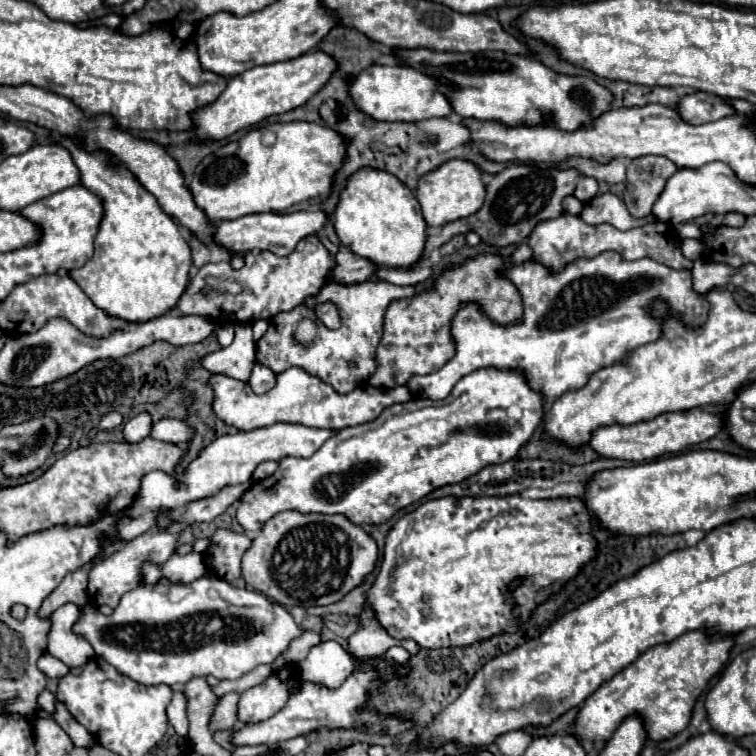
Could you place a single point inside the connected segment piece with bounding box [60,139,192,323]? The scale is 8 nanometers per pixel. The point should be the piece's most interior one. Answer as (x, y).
(141, 265)

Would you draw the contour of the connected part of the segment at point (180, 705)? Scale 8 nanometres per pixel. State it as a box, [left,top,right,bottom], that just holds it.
[166,691,188,737]

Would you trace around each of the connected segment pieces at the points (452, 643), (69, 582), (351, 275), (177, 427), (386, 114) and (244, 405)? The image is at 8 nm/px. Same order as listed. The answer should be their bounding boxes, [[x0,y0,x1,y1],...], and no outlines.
[[364,495,596,649],[40,565,92,619],[328,251,376,283],[150,419,192,443],[350,65,452,123],[208,369,412,431]]

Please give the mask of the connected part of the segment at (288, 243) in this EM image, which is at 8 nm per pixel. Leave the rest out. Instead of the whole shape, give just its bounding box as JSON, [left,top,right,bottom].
[216,209,328,257]

